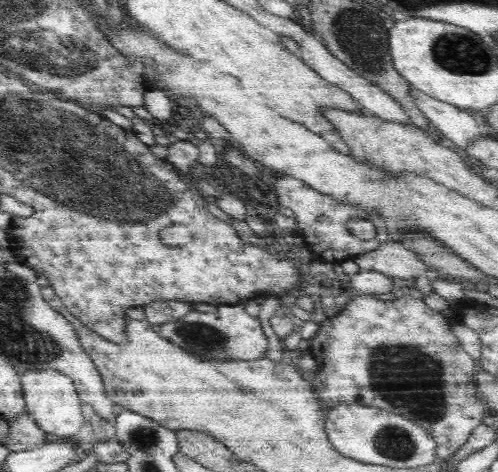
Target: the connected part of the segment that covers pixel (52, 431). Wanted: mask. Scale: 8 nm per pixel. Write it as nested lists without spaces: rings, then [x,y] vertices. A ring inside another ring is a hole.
[[[28,370],[21,376],[27,413],[36,424],[51,437],[76,435],[85,424],[83,403],[72,379],[56,370]]]

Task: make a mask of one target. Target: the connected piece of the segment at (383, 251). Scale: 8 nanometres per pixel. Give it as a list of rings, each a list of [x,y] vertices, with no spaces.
[[[396,241],[383,244],[376,250],[355,255],[352,259],[361,270],[375,270],[380,274],[402,279],[427,276],[434,281],[438,281],[438,275],[430,274],[432,268],[423,264],[420,256],[416,256],[416,253]]]

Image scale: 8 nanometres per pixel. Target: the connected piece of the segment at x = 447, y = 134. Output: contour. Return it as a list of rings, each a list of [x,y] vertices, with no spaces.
[[[411,85],[410,93],[440,138],[453,148],[463,152],[481,136],[470,110],[436,100]]]

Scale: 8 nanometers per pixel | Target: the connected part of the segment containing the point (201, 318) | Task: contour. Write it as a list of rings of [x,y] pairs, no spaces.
[[[243,304],[220,305],[214,313],[190,311],[186,316],[157,326],[164,339],[195,352],[201,358],[216,360],[256,360],[268,350],[268,338],[258,317],[244,311]]]

